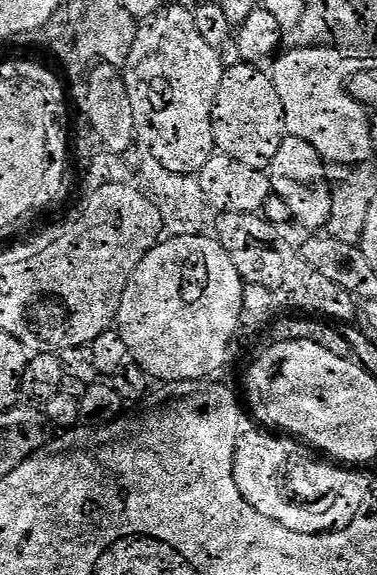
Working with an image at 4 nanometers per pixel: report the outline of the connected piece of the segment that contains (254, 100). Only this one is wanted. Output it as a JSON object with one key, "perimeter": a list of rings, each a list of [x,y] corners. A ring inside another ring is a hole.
{"perimeter":[[[246,63],[234,64],[228,64],[224,68],[221,87],[217,87],[215,105],[211,108],[211,130],[215,147],[229,159],[237,159],[237,163],[266,170],[270,166],[273,155],[277,155],[277,147],[281,147],[285,136],[281,98],[277,95],[277,87],[273,87],[270,76],[262,68]]]}

